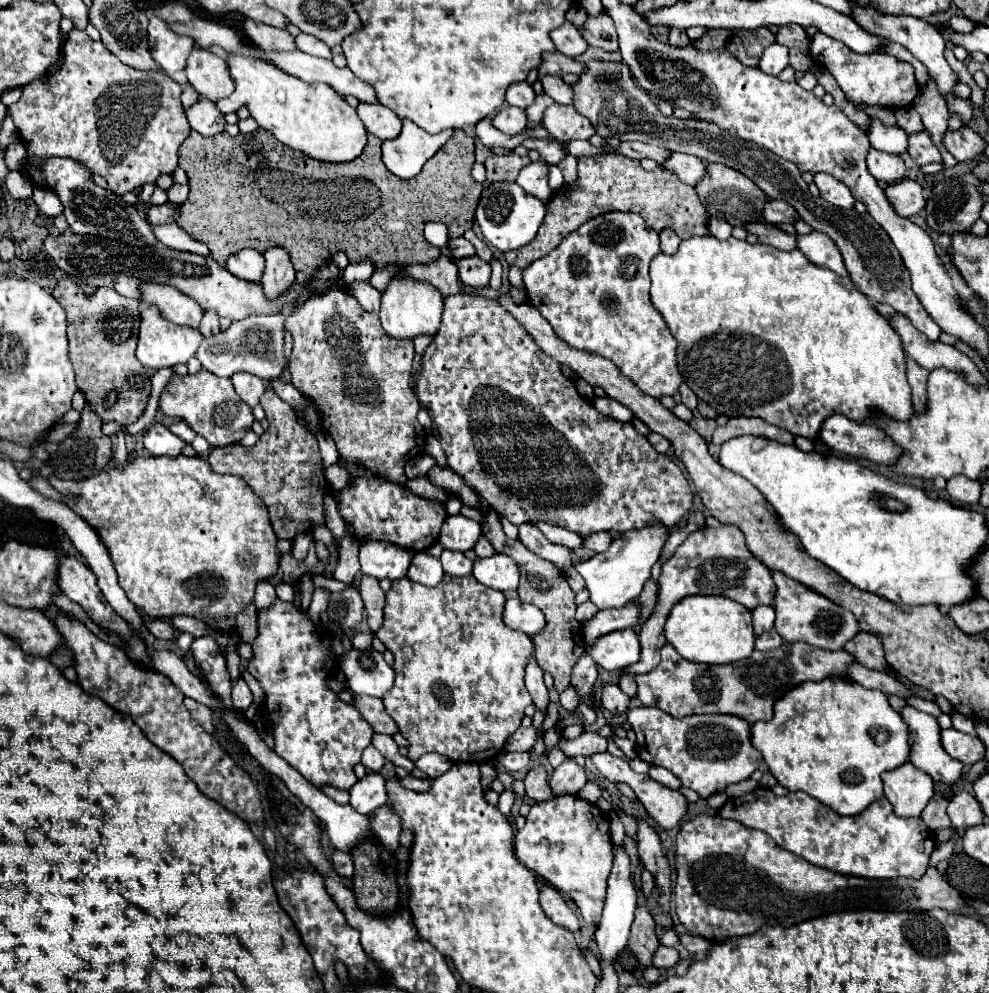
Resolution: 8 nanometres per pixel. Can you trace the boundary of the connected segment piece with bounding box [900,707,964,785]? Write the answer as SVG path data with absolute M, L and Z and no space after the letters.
M914 707L902 709L902 719L910 729L910 763L926 771L934 781L956 783L962 777L962 763L948 757L940 745L940 725L936 717L926 715Z

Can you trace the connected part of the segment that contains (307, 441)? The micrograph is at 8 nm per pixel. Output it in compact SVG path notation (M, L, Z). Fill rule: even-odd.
M266 389L260 397L266 419L270 423L268 431L258 439L254 447L228 445L212 449L208 463L216 473L240 475L248 481L256 495L260 495L270 511L270 521L278 539L294 539L300 529L314 529L324 523L322 499L326 495L324 467L318 451L316 437L304 429L294 409L284 403L272 389Z

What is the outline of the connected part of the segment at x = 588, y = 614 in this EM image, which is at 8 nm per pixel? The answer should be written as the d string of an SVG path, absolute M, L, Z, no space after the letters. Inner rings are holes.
M588 601L588 603L582 603L582 605L578 605L578 611L576 611L576 619L584 625L586 621L590 621L592 617L594 617L594 613L596 613L598 609L596 609L596 605L592 605L592 601Z

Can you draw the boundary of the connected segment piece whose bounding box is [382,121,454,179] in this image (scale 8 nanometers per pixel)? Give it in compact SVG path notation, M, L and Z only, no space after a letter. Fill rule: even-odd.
M402 121L402 133L396 139L382 143L384 165L400 179L412 179L420 173L424 163L452 137L452 129L430 135L412 121Z

